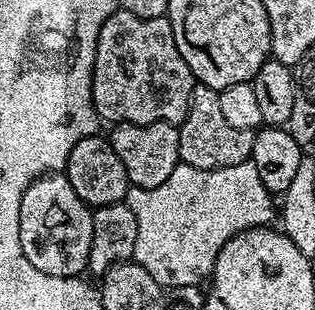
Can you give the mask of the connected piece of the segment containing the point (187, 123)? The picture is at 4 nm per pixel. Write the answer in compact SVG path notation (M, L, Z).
M196 83L191 91L189 110L178 129L180 161L197 170L232 168L251 158L255 132L237 130L229 123L221 111L221 98L216 89Z

